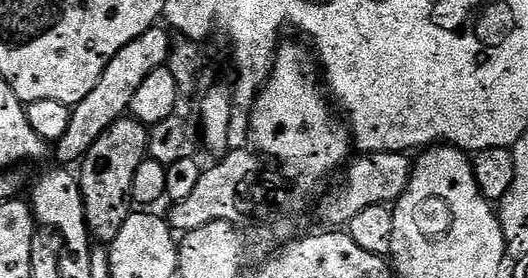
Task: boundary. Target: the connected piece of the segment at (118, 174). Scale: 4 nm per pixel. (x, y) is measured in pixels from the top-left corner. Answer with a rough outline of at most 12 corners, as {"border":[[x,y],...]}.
{"border":[[119,119],[80,161],[85,221],[111,242],[134,207],[150,129]]}

